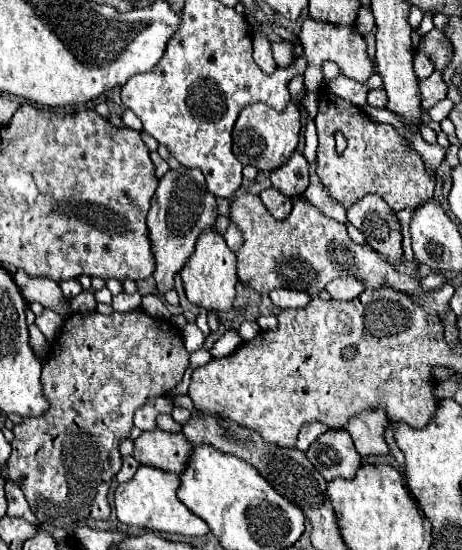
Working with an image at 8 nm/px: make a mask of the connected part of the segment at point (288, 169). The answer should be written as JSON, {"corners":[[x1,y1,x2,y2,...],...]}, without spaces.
{"corners":[[294,152,292,158,288,160,288,164,284,164,282,168,278,168,270,174,270,180,278,192,284,192,288,196,304,194,304,190,308,186,308,162,306,162,306,158,298,152]]}

